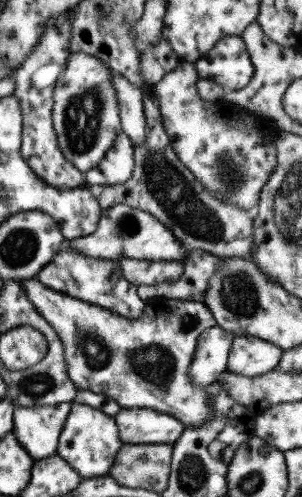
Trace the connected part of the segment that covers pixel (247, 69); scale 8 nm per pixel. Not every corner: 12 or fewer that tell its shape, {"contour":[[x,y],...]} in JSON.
{"contour":[[241,36],[194,62],[200,79],[247,87],[254,66]]}

